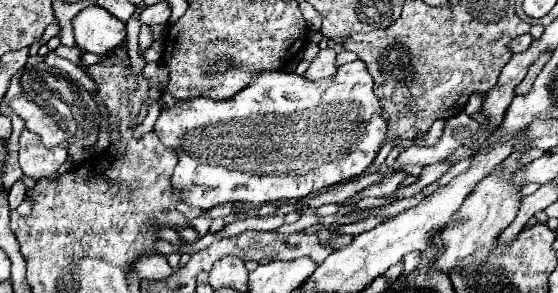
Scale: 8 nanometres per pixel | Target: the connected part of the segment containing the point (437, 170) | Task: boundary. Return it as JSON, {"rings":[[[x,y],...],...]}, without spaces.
{"rings":[[[446,160],[446,162],[436,162],[436,164],[430,164],[430,166],[424,166],[424,168],[422,168],[422,174],[418,176],[418,180],[416,180],[414,184],[410,184],[410,186],[406,186],[406,188],[398,188],[390,198],[396,200],[396,198],[406,198],[406,196],[418,194],[422,188],[426,188],[428,184],[436,182],[442,174],[446,174],[450,166],[452,166],[452,164],[450,164],[448,160]]]}

